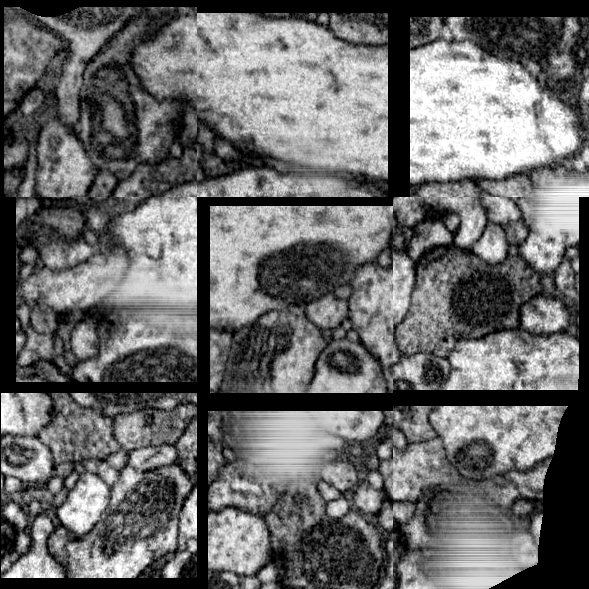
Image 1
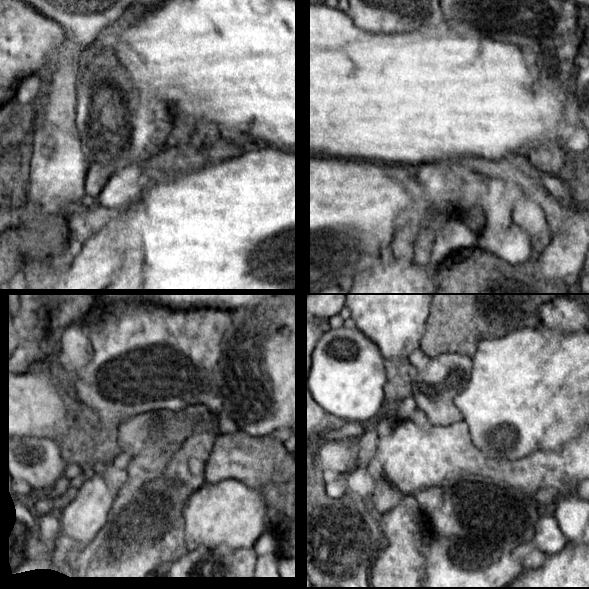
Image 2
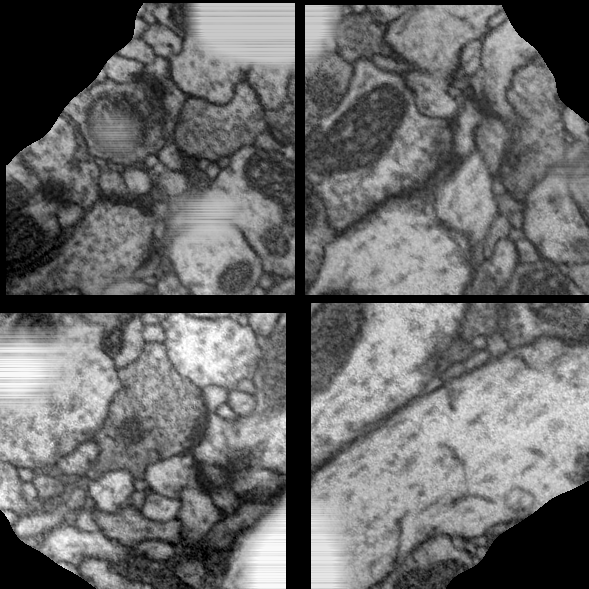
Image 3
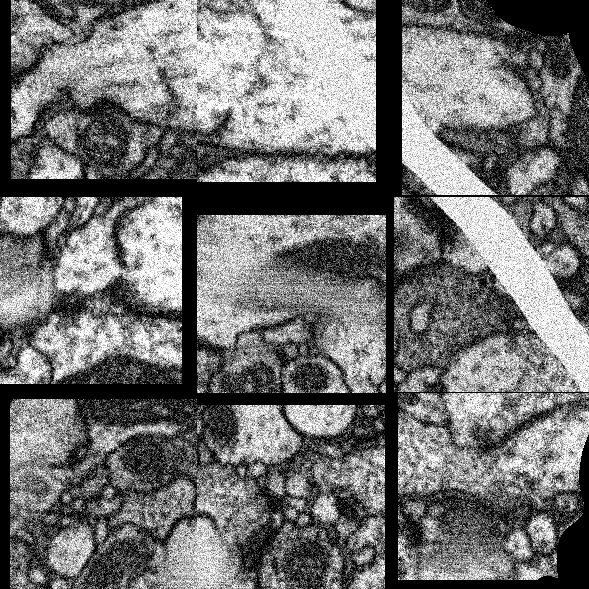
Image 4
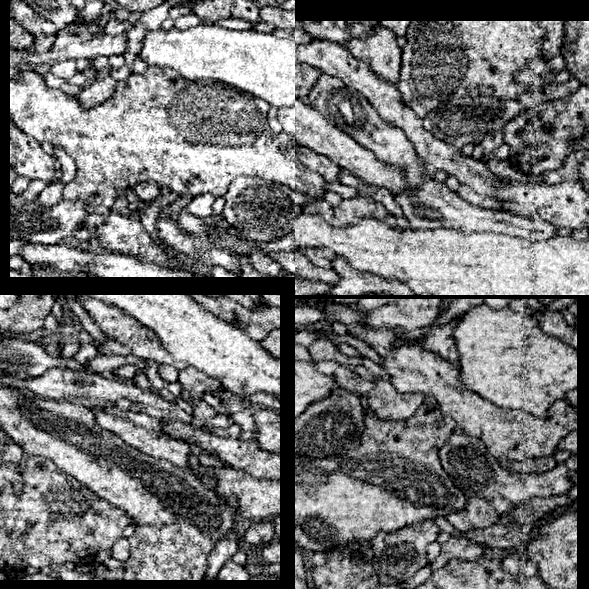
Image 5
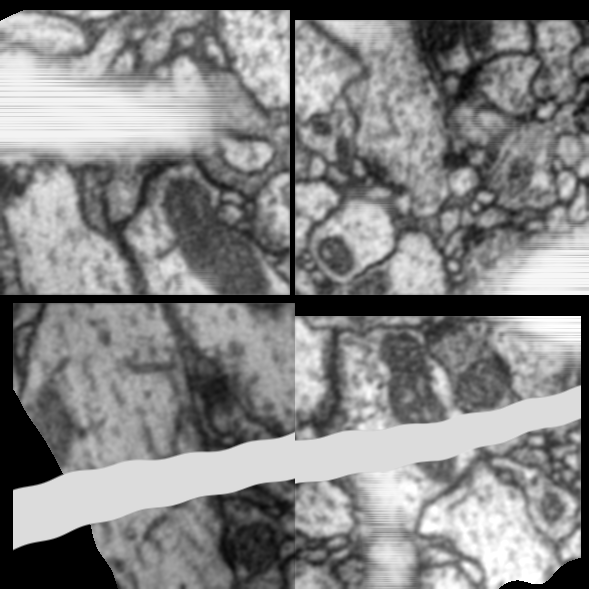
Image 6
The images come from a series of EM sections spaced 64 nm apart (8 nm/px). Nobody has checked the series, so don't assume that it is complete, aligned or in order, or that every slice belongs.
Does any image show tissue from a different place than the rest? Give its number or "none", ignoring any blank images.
5

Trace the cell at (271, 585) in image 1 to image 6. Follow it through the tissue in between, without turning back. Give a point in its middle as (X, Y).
(579, 208)

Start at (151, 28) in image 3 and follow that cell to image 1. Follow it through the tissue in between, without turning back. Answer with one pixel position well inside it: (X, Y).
(250, 585)

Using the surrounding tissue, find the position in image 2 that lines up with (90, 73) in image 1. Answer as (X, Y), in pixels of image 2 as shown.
(86, 61)

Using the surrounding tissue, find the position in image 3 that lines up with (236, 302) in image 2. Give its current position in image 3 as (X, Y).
(343, 241)

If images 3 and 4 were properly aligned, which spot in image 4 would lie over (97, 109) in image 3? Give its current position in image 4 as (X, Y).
(314, 585)

